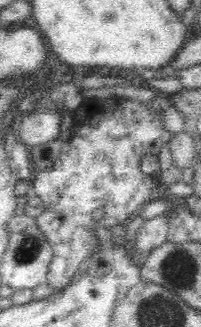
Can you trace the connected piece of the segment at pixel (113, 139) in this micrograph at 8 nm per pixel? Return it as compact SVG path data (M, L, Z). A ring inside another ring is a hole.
M111 97L106 99L84 99L80 107L75 111L75 115L72 116L72 120L71 128L73 130L73 140L64 144L61 155L57 158L55 164L53 164L53 167L50 170L34 175L34 180L31 184L31 193L38 196L44 205L43 212L35 218L36 225L45 234L45 237L47 237L47 241L49 241L52 248L52 257L44 283L44 285L49 285L49 288L51 288L50 296L57 296L57 294L63 292L69 284L73 284L81 263L85 262L85 258L93 252L95 247L101 247L102 244L99 243L94 238L95 235L93 235L95 228L103 227L110 230L114 226L122 225L127 219L133 218L139 213L140 209L144 207L147 202L151 201L155 195L155 191L152 189L153 179L151 178L151 175L147 175L141 171L141 158L147 155L159 155L161 148L165 146L165 143L168 142L169 137L171 136L167 131L161 129L161 114L151 113L151 111L145 107L144 103L128 100L127 98Z

